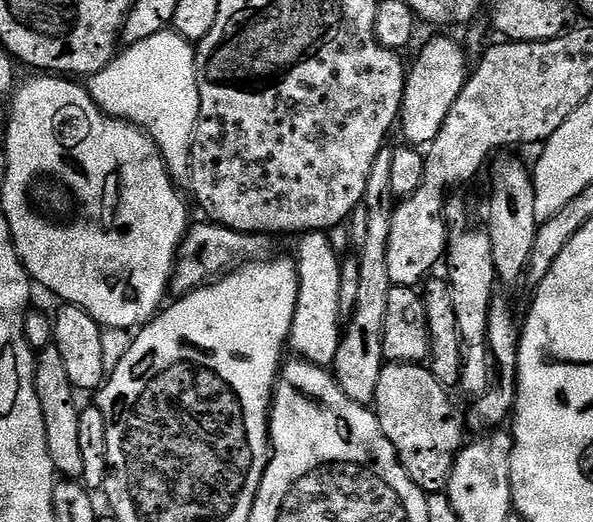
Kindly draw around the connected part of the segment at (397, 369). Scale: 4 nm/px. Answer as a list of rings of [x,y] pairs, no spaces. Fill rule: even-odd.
[[[386,362],[379,373],[379,385],[371,404],[379,425],[395,445],[395,453],[411,481],[420,491],[444,492],[453,472],[453,461],[466,446],[467,423],[449,400],[450,392],[430,373],[428,366],[419,363]]]

